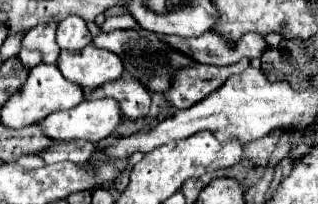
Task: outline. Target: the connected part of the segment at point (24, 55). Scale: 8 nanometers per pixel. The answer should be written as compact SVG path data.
M22 48L18 57L22 61L23 65L30 69L41 63L41 53L38 51L31 52Z

